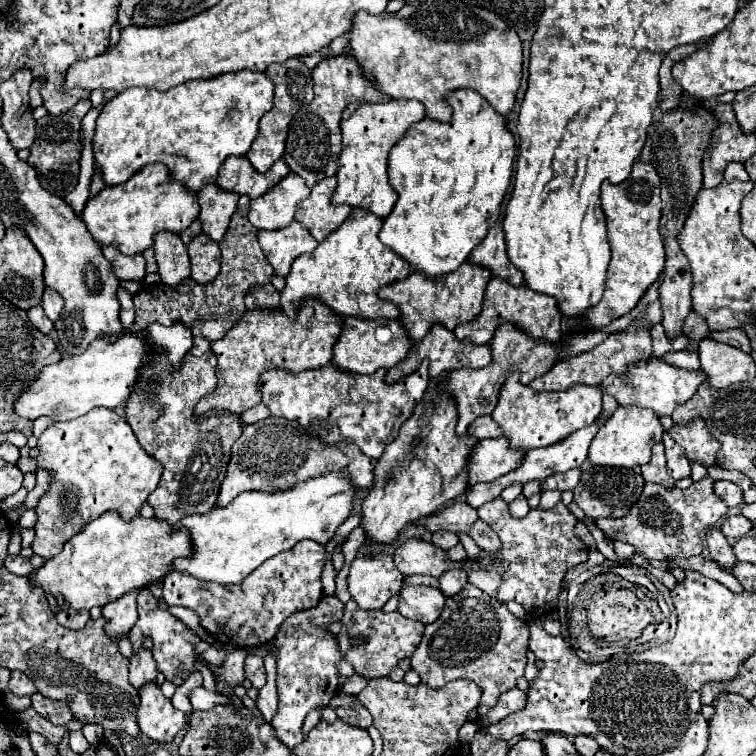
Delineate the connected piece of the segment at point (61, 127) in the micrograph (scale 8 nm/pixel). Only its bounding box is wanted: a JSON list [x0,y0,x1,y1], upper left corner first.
[27,100,91,198]

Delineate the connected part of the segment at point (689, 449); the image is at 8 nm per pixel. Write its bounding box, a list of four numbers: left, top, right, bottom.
[671,420,719,466]

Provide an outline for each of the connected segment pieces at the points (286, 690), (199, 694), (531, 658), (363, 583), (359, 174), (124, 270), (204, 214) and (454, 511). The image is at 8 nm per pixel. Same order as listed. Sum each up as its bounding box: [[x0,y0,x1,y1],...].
[[271,596,343,748],[189,686,230,710],[525,649,539,684],[347,554,403,610],[333,100,425,218],[103,248,145,280],[197,184,239,242],[417,502,477,532]]

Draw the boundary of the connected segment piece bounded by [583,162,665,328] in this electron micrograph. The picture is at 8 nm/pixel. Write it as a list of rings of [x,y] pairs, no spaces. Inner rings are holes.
[[[635,162],[631,176],[625,182],[611,184],[609,180],[605,180],[605,184],[601,186],[601,190],[603,190],[601,192],[601,208],[603,208],[605,218],[607,218],[607,232],[609,232],[609,244],[611,244],[611,264],[607,270],[607,284],[605,284],[603,298],[597,306],[593,306],[589,312],[585,312],[583,328],[601,328],[601,326],[609,324],[611,320],[615,320],[617,316],[627,314],[631,308],[635,308],[639,298],[645,294],[645,290],[657,280],[659,272],[663,270],[665,250],[663,250],[663,244],[659,238],[659,218],[661,218],[659,184],[661,184],[661,180],[651,164]]]

